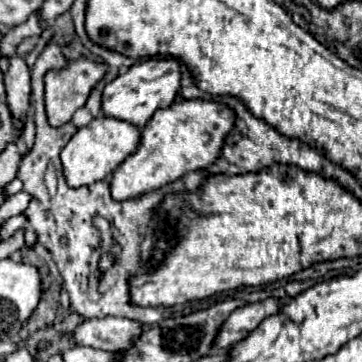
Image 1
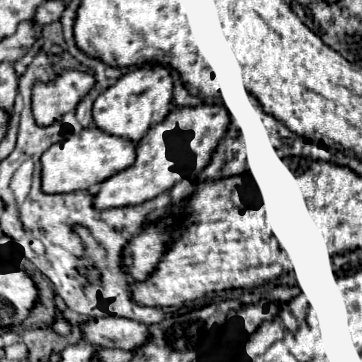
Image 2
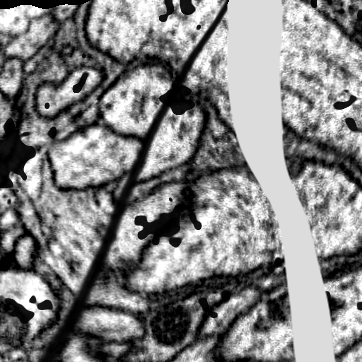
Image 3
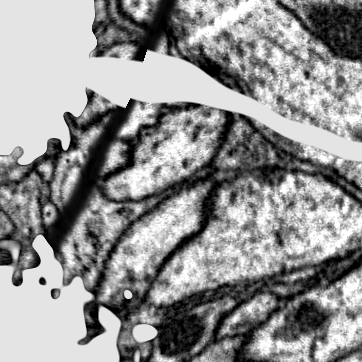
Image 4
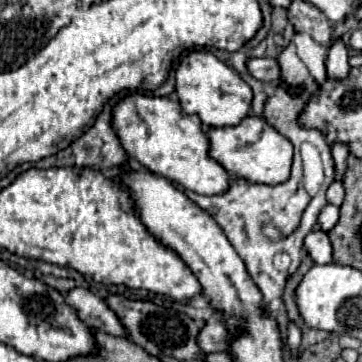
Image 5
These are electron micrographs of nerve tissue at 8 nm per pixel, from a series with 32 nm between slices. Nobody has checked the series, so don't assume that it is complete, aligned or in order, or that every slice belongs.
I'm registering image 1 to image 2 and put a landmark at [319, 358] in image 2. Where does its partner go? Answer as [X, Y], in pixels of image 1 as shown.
[323, 345]

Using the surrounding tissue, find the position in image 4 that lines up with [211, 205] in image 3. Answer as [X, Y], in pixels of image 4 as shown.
[218, 219]

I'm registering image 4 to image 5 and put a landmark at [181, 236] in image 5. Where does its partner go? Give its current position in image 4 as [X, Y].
[164, 240]

